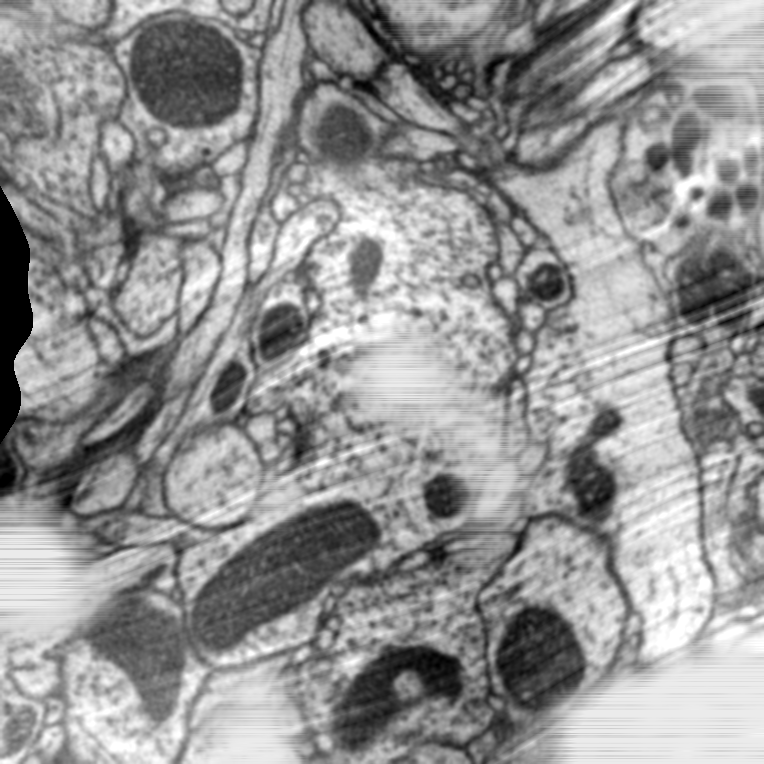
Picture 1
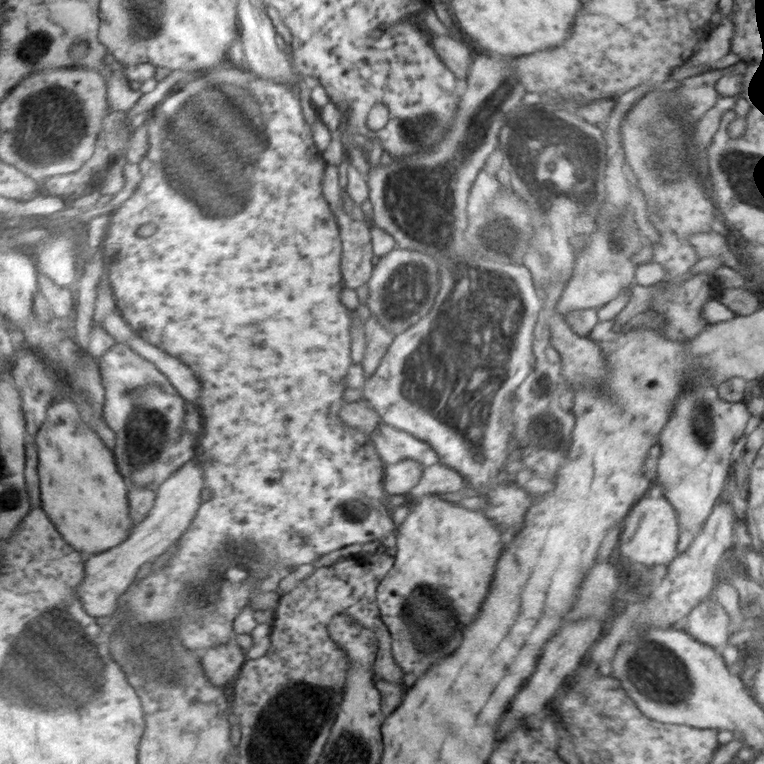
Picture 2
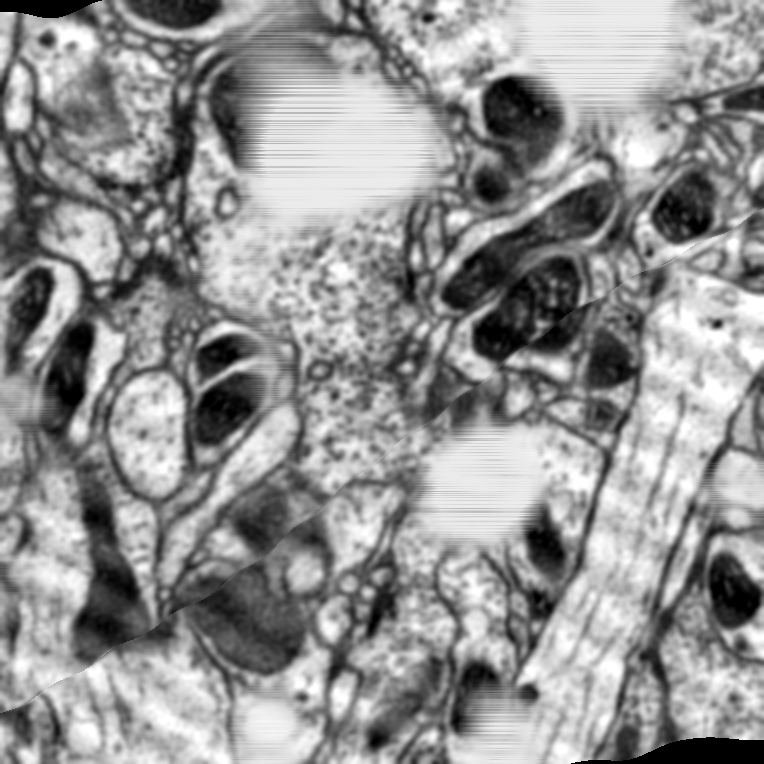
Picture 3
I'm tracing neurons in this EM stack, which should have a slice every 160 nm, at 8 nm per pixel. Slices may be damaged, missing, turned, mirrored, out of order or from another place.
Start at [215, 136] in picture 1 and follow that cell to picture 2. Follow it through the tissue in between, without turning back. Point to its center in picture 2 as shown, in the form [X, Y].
[52, 121]

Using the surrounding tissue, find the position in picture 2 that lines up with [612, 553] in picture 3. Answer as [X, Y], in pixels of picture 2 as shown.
[497, 613]

